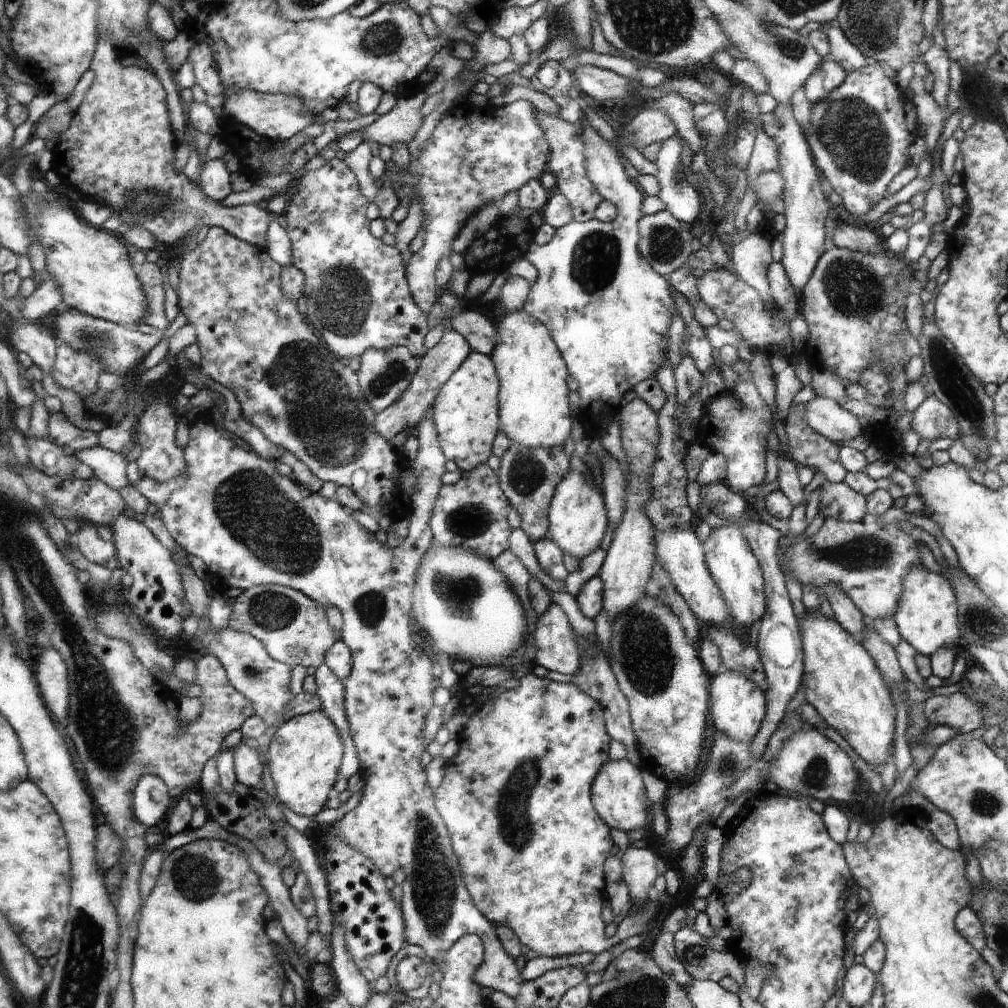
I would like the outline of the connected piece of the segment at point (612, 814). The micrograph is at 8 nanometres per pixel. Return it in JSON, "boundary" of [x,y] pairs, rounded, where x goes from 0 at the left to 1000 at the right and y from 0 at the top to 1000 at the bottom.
{"boundary":[[[626,752],[615,754],[603,753],[597,758],[597,766],[593,767],[593,774],[589,775],[589,798],[593,798],[593,806],[597,806],[597,813],[605,821],[612,821],[619,825],[638,822],[641,815],[641,786],[637,776],[637,765]]]}

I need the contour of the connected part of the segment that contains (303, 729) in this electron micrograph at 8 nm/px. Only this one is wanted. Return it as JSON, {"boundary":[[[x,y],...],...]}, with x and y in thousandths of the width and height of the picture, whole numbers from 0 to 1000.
{"boundary":[[[312,705],[282,715],[271,726],[264,743],[265,758],[279,798],[294,808],[313,810],[321,803],[342,748],[339,730],[327,710]]]}

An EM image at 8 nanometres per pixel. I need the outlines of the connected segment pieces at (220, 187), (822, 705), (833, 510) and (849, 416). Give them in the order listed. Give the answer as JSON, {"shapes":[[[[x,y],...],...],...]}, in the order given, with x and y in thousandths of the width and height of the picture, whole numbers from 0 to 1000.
{"shapes":[[[[219,157],[208,158],[205,162],[200,163],[197,177],[200,190],[203,190],[204,194],[212,200],[223,197],[231,190],[228,185],[228,173],[229,171],[226,170]]],[[[800,607],[796,615],[797,635],[797,675],[794,683],[794,692],[806,698],[814,712],[849,745],[849,748],[863,757],[870,764],[883,752],[887,752],[887,726],[889,724],[889,703],[883,690],[880,677],[875,668],[868,662],[865,652],[856,640],[847,635],[833,618],[827,613],[822,614],[813,609]]],[[[820,477],[813,484],[813,508],[817,514],[845,519],[855,516],[860,509],[859,493],[844,485],[837,477],[832,479]]],[[[812,394],[799,401],[799,418],[812,431],[832,442],[853,431],[862,423],[844,409],[837,407],[828,397]]]]}

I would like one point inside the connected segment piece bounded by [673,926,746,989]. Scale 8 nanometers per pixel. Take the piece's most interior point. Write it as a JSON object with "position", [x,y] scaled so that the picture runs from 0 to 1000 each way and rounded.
{"position":[695,953]}

